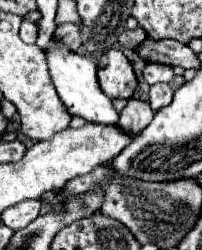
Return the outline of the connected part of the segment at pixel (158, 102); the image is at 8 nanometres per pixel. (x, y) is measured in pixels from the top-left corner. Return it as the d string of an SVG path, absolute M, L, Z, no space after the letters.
M153 84L153 86L151 86L149 104L151 104L151 108L153 108L155 112L161 110L163 106L171 104L171 100L173 100L173 90L171 90L169 84Z

